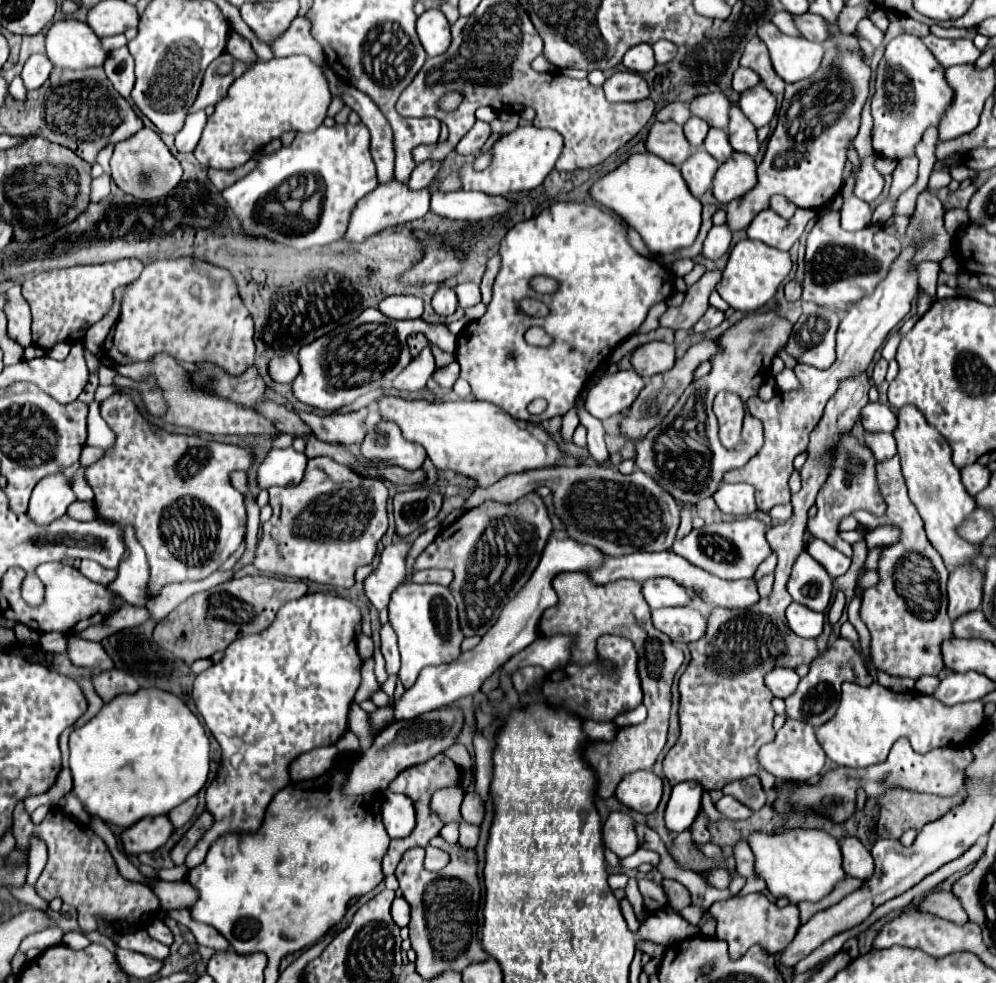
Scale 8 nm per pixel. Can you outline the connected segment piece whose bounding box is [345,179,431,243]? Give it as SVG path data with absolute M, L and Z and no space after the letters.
M391 179L389 183L381 183L375 191L371 191L369 195L365 195L349 221L349 231L345 233L345 239L353 241L353 243L361 243L361 239L367 239L369 235L379 233L381 229L389 229L413 219L423 217L429 211L431 192L424 188L418 191L411 191L407 187L407 183L399 183L397 179Z

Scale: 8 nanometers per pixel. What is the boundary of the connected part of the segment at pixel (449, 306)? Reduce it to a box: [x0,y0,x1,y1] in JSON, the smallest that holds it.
[431,285,457,317]

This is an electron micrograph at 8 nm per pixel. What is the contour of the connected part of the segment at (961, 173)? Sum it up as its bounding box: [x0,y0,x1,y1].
[950,165,977,181]

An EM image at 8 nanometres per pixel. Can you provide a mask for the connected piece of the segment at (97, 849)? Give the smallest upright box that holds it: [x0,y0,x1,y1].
[13,803,161,933]

